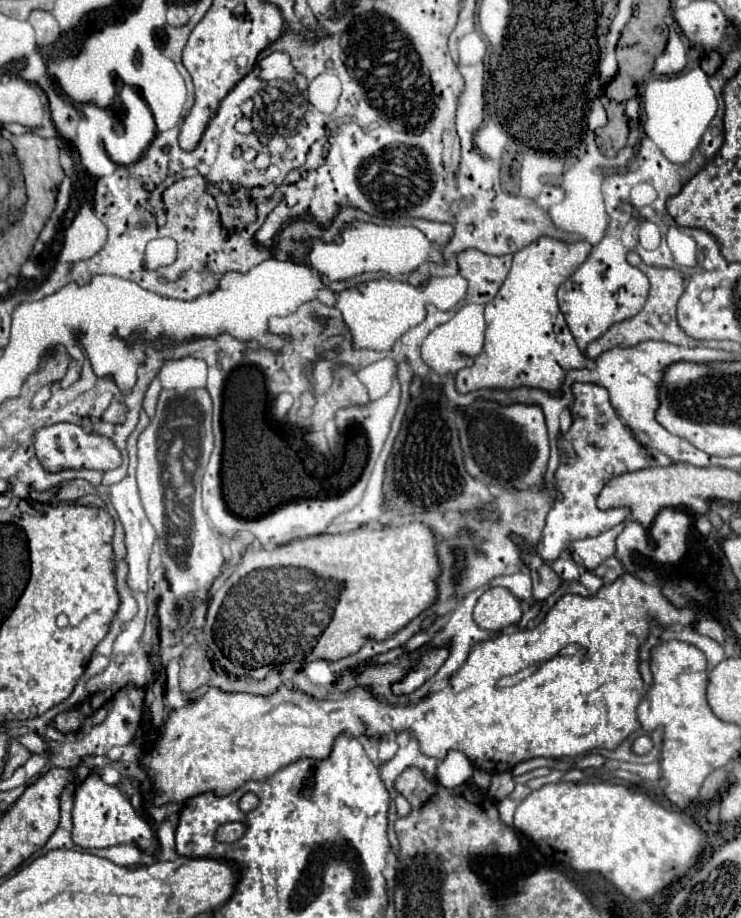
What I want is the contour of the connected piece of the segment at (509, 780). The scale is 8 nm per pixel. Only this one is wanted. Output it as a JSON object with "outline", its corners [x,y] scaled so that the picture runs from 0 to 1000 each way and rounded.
{"outline":[[[675,842],[675,844],[667,844],[664,846],[664,853],[661,853],[661,859],[659,864],[669,870],[669,873],[677,873],[680,868],[686,868],[694,859],[694,846],[691,842]]]}

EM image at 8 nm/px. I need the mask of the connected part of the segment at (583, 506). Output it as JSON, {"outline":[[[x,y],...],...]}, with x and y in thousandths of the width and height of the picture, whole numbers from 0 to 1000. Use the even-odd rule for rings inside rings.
{"outline":[[[777,417],[772,419],[775,426],[775,441],[772,441],[772,465],[761,474],[764,480],[775,487],[775,498],[758,487],[758,504],[750,513],[748,533],[753,535],[748,552],[740,559],[737,574],[729,589],[729,607],[737,613],[745,613],[756,607],[761,598],[769,596],[775,587],[783,585],[802,585],[812,581],[815,576],[826,576],[829,572],[845,568],[850,563],[848,554],[821,554],[810,557],[804,552],[804,541],[812,535],[812,531],[829,520],[848,513],[861,513],[877,507],[874,491],[864,485],[864,480],[856,476],[850,467],[842,467],[842,461],[837,454],[831,454],[831,448],[826,446],[821,437],[821,426],[810,424],[807,419],[794,417]]]}

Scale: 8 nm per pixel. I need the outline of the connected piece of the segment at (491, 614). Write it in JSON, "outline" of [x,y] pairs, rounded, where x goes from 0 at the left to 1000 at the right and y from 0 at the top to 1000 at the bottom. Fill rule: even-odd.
{"outline":[[[680,639],[659,642],[640,661],[640,676],[648,685],[675,687],[686,681],[696,681],[704,672],[702,657]]]}

